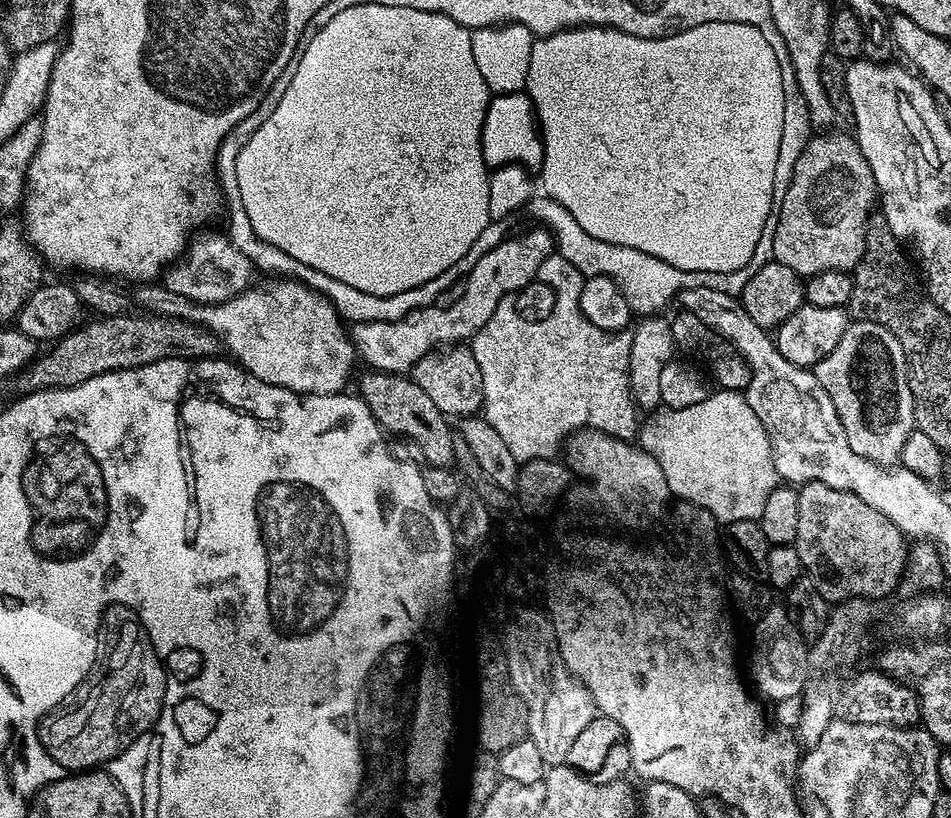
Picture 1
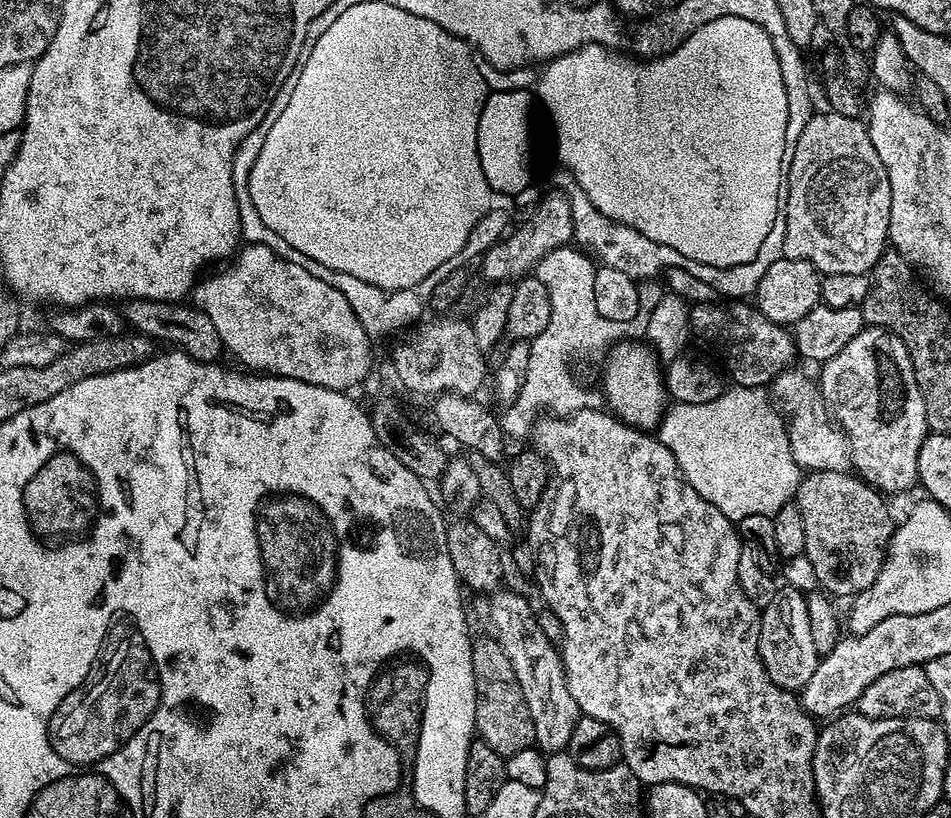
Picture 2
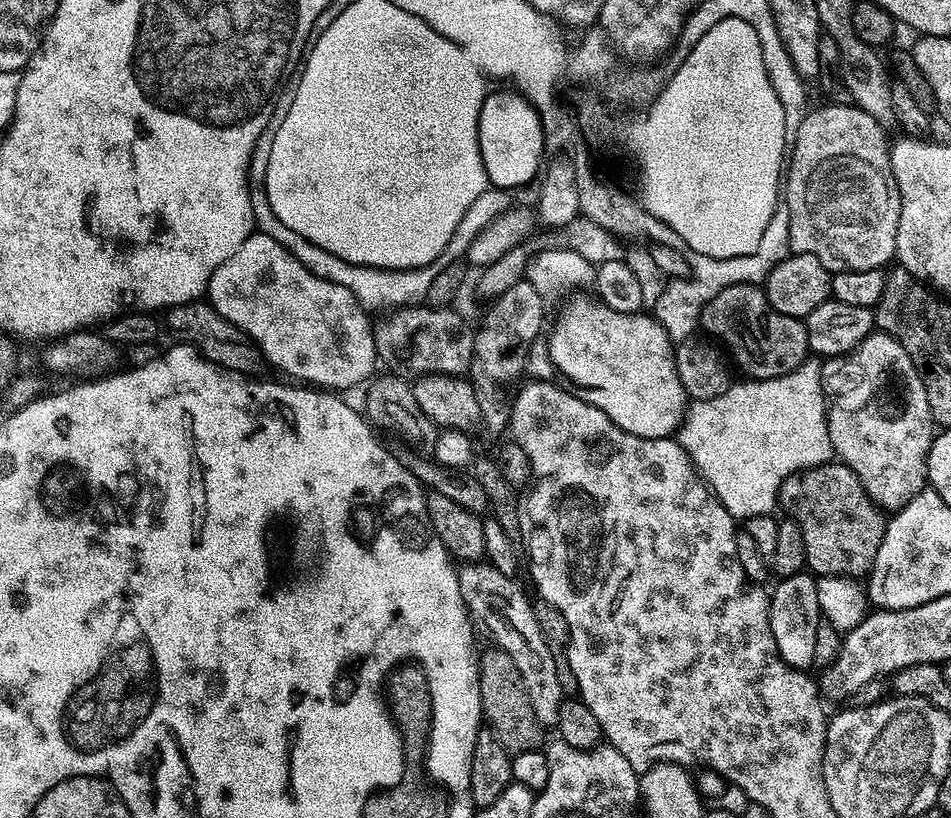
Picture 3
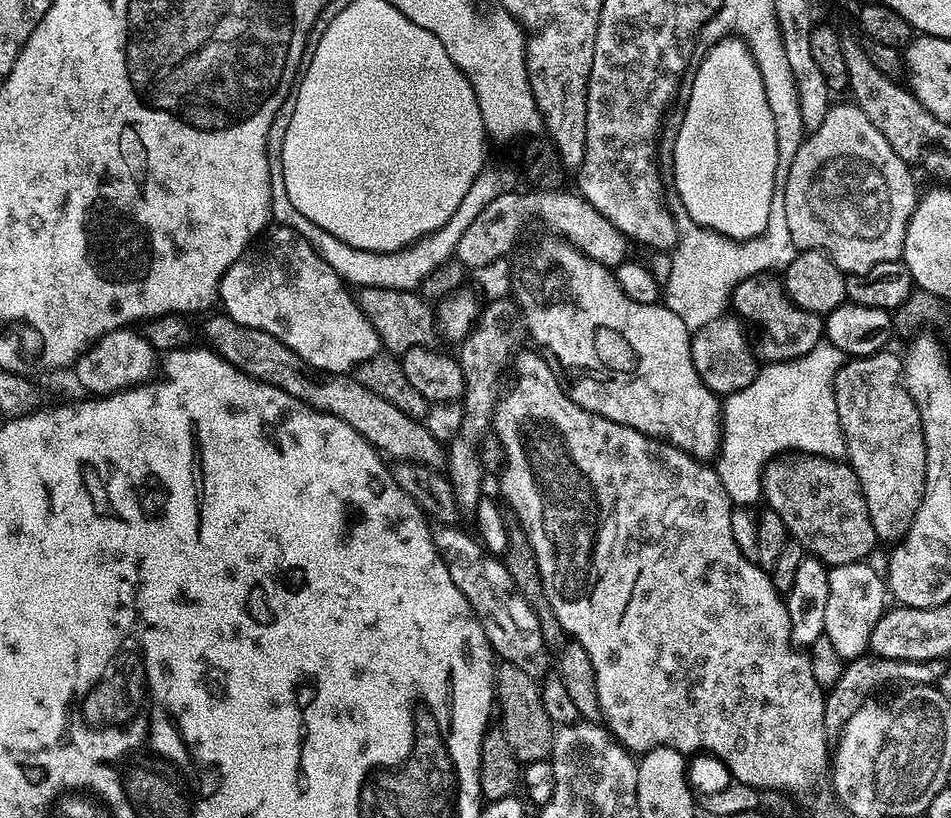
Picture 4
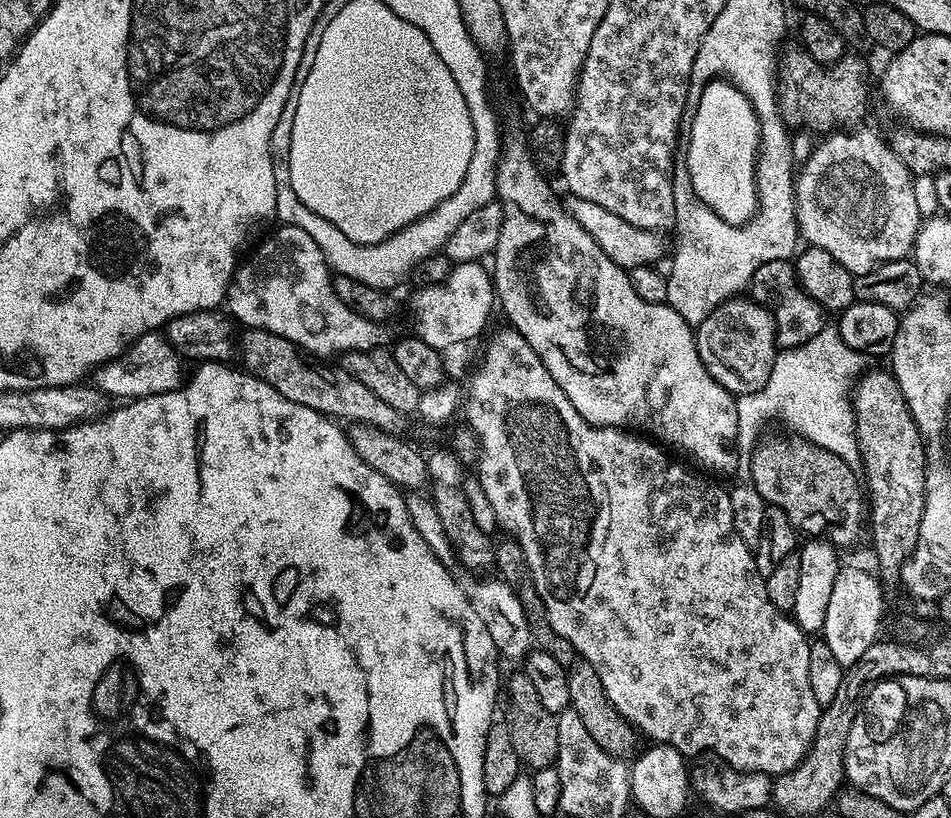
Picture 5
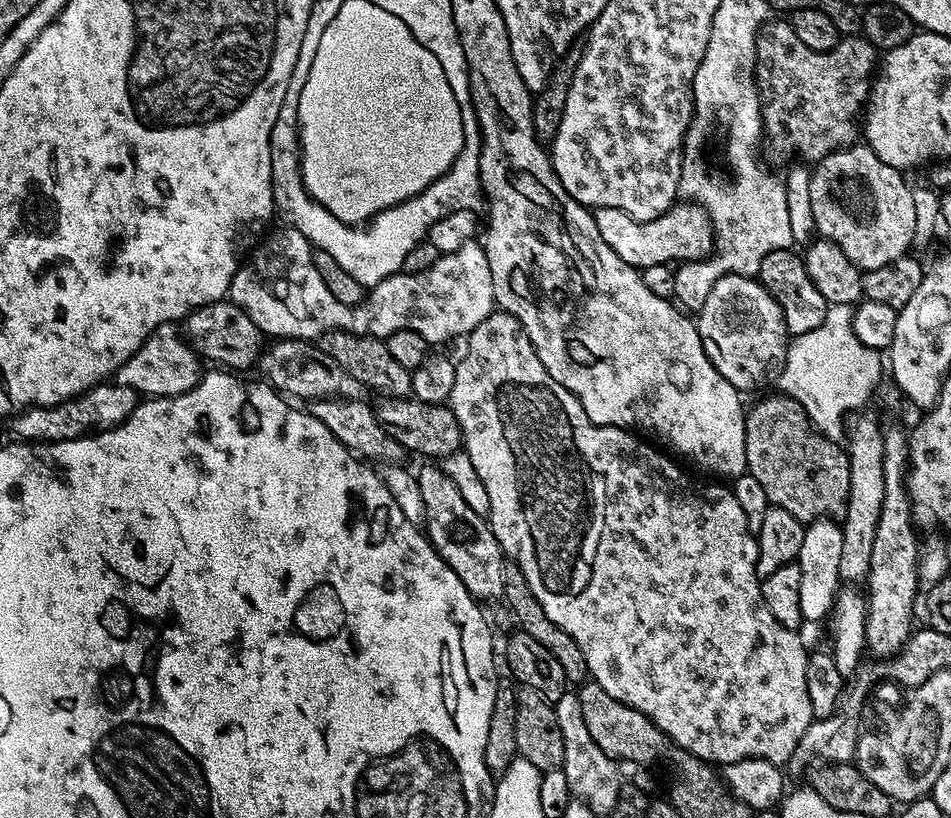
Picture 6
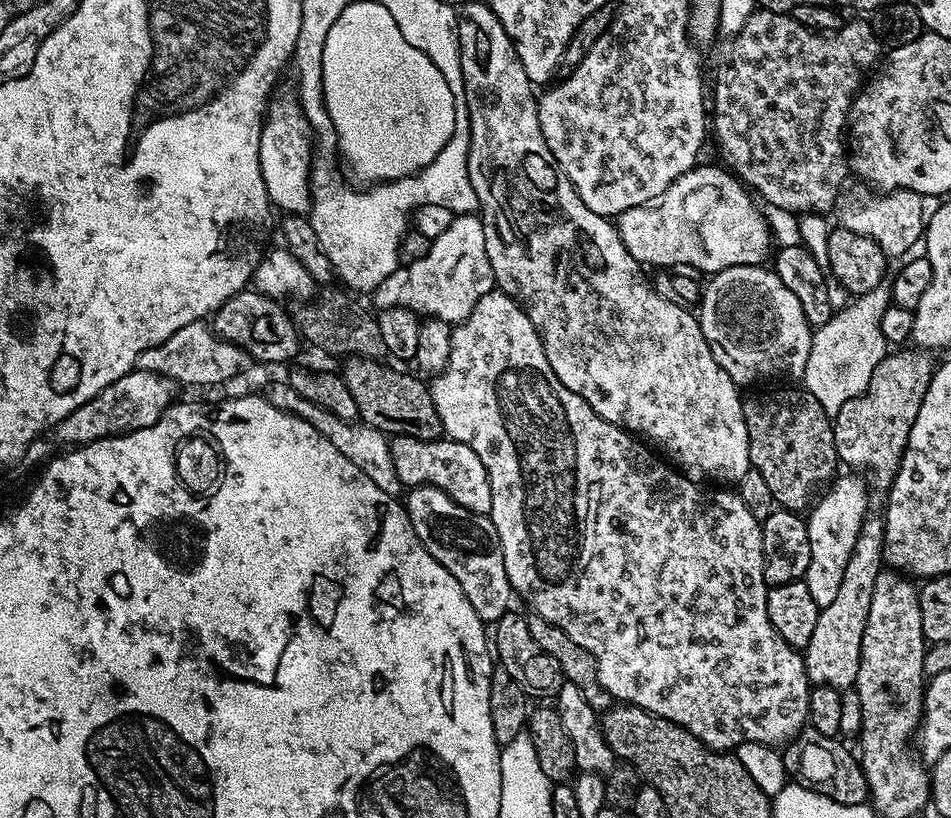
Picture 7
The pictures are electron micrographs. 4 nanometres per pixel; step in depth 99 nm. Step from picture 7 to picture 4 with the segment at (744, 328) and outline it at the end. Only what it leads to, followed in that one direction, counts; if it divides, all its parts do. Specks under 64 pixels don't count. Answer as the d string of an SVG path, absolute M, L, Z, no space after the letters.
M725 314L692 332L694 370L711 392L737 392L754 382L758 371L758 357L750 343L750 336L744 333L743 327L745 325L735 315Z

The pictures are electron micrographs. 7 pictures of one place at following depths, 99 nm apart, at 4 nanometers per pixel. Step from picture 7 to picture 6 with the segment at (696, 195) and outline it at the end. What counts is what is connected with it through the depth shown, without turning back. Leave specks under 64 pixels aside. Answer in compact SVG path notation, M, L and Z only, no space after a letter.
M677 202L666 214L653 220L635 220L620 208L597 208L594 212L598 234L606 246L630 266L643 269L655 264L703 260L714 252L714 229L708 211L695 202Z

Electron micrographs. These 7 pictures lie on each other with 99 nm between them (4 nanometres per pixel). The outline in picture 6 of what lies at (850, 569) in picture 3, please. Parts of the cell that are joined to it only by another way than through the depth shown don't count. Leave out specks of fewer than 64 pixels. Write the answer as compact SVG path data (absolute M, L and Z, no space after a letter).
M783 394L775 395L764 396L753 408L751 405L747 409L744 418L744 453L748 463L746 472L758 480L771 507L787 510L805 526L815 520L844 517L850 498L850 462L847 451L816 430L798 401Z

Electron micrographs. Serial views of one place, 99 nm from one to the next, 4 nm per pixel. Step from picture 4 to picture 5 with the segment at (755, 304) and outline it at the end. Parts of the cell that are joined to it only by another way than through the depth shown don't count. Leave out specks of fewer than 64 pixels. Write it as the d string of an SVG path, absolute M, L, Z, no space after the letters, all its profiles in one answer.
M775 260L758 266L758 270L754 270L754 278L748 284L747 291L750 293L751 299L755 300L757 304L761 304L772 315L772 322L776 327L777 349L802 346L806 342L810 342L810 338L814 338L814 334L818 334L826 327L825 309L806 295L797 284L796 270L792 260Z

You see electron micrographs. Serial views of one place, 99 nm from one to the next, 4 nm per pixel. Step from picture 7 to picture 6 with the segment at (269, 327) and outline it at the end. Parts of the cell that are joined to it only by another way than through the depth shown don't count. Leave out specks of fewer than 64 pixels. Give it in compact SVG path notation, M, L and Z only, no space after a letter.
M231 302L207 304L194 310L183 321L182 328L197 356L205 361L217 360L220 363L217 365L228 370L244 370L240 368L248 368L251 364L253 367L266 347L266 337L254 324L250 314L246 314L246 310Z

